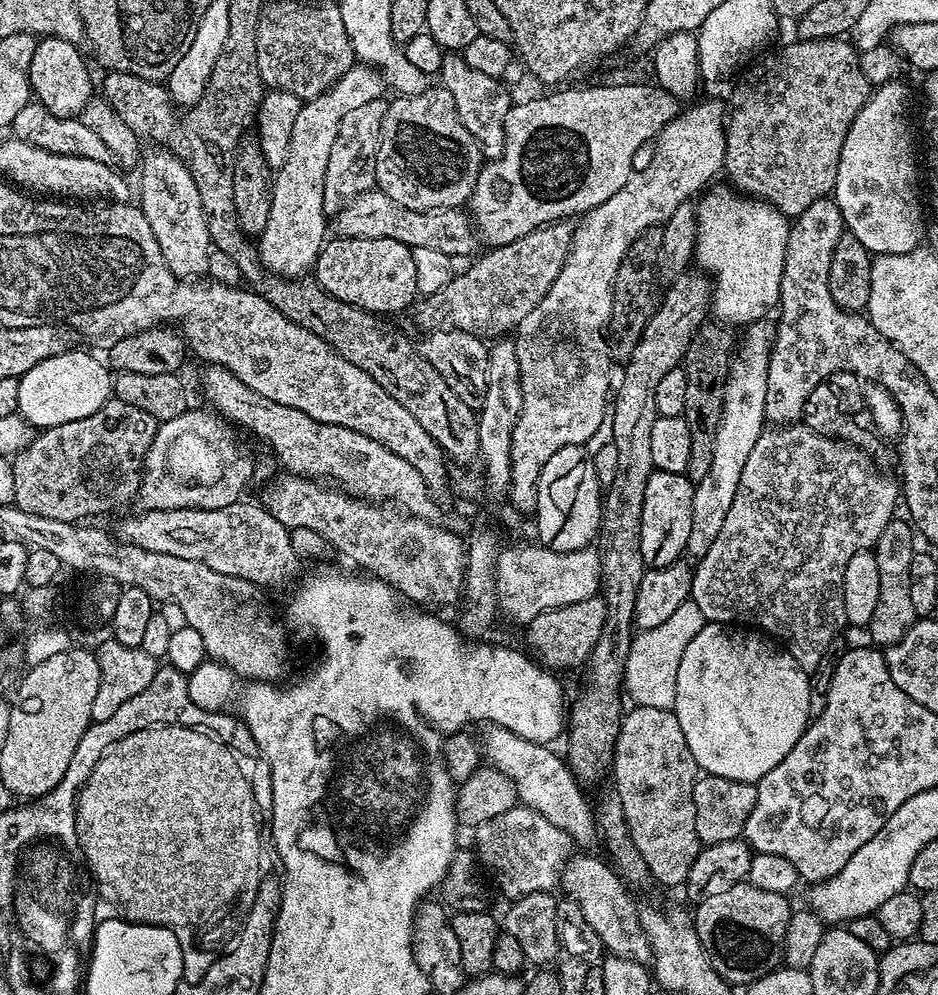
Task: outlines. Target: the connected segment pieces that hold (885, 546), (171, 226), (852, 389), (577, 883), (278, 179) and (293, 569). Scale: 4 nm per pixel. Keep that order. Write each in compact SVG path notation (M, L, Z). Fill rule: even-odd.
M894 518L888 523L874 549L878 562L878 606L874 606L874 618L870 618L866 632L872 635L871 643L876 646L898 642L918 619L914 606L910 606L910 558L914 551L914 528L907 519L900 519Z
M163 146L145 151L140 172L140 200L138 207L146 214L154 238L158 238L158 250L170 266L170 270L181 278L200 278L209 271L214 249L210 230L206 226L206 214L202 206L202 194L194 182L192 172L173 152Z
M835 372L827 380L818 382L805 402L803 423L810 430L823 436L833 436L835 440L844 440L869 454L876 454L880 440L876 437L876 424L872 421L872 412L868 409L868 400L864 397L862 381L852 372Z
M592 854L580 855L584 856L573 855L560 875L559 887L564 888L563 895L582 906L582 914L586 917L586 922L590 922L594 934L598 934L603 942L605 953L647 965L652 958L650 942L642 930L641 909L636 908L631 894L627 892L629 889L625 881L620 879L620 875L607 859L595 860L588 856Z
M355 64L335 82L332 89L301 105L291 130L287 160L275 171L272 180L270 216L258 236L260 260L269 273L285 278L300 278L315 269L318 254L326 243L323 204L325 172L339 125L351 110L381 99L387 88L379 69L373 65Z
M237 502L214 510L179 508L178 510L147 510L141 516L124 520L115 535L125 545L150 550L158 554L172 554L174 558L190 558L218 570L271 590L275 584L295 581L301 575L302 560L291 546L291 531L269 514L267 507Z

